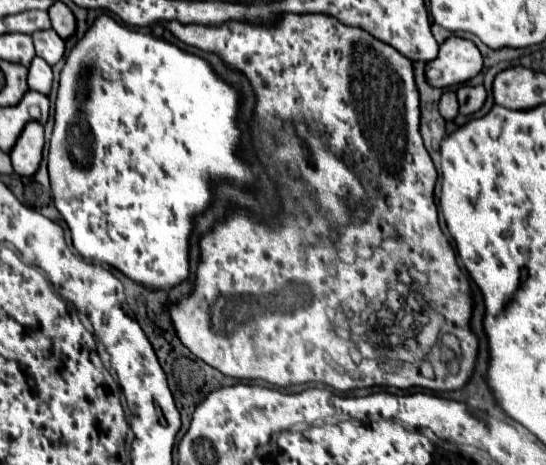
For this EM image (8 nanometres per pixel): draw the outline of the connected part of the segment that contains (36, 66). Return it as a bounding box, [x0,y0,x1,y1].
[28,58,52,94]

